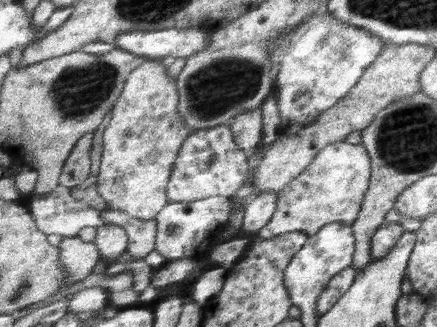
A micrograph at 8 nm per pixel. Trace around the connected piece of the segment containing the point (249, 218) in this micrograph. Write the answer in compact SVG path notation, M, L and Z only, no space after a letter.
M277 193L255 195L245 208L244 221L238 234L254 237L262 227L270 222L275 213L278 199Z

